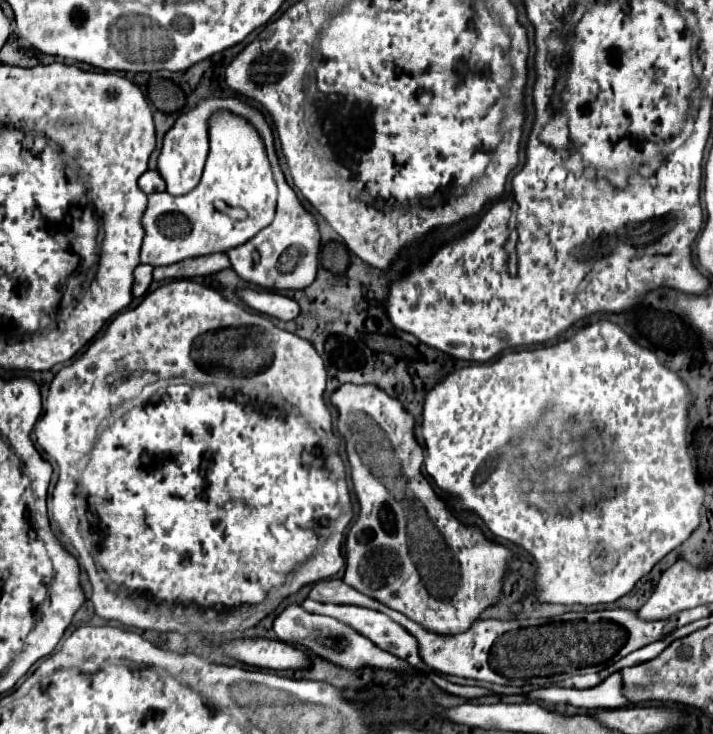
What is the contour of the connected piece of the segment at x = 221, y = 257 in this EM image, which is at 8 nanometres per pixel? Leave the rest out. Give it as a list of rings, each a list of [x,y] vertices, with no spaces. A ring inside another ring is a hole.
[[[211,253],[195,259],[185,259],[183,263],[173,263],[167,267],[155,267],[153,269],[153,279],[163,281],[163,279],[191,279],[191,277],[201,277],[201,275],[211,275],[221,269],[229,267],[229,259],[225,253]]]

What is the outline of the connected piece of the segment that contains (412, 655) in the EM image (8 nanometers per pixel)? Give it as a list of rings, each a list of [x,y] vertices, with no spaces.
[[[305,599],[305,601],[301,603],[301,607],[303,607],[305,611],[309,611],[309,613],[327,615],[327,617],[333,617],[333,619],[337,619],[337,621],[353,627],[353,629],[355,629],[357,633],[361,633],[363,637],[371,639],[377,647],[387,649],[391,655],[395,655],[395,657],[399,657],[399,659],[403,659],[403,661],[411,659],[411,667],[421,669],[421,671],[427,671],[427,665],[425,665],[425,663],[419,659],[419,655],[417,655],[417,643],[415,643],[415,639],[413,639],[405,629],[401,629],[401,625],[395,625],[387,615],[383,615],[383,613],[379,613],[379,611],[365,609],[365,607],[355,607],[355,605],[329,605],[329,603],[317,603],[317,601],[311,601],[311,599]]]

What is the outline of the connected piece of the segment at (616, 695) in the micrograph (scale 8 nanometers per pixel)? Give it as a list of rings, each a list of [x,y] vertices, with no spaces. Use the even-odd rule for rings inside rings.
[[[621,673],[609,675],[603,683],[591,689],[563,689],[563,687],[545,687],[531,693],[533,699],[543,699],[549,703],[565,703],[581,709],[619,709],[631,705],[623,695]]]

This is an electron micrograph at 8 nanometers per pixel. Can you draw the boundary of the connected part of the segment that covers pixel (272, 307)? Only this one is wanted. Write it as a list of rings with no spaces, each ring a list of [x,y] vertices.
[[[237,289],[239,299],[243,299],[245,305],[249,305],[251,309],[277,317],[281,321],[291,321],[299,315],[299,305],[279,293],[271,293],[271,291],[255,291],[255,289]]]

